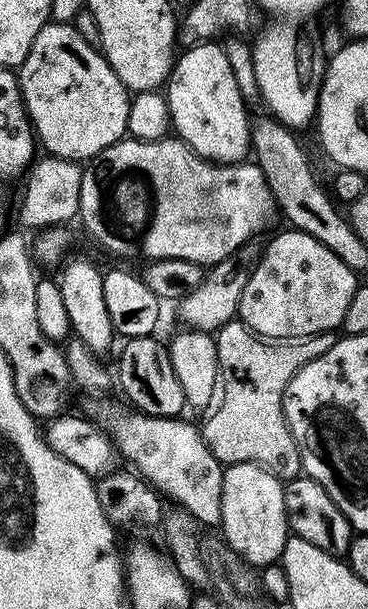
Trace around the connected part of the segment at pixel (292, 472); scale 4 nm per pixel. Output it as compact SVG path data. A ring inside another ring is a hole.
M240 319L227 322L217 331L214 342L218 352L220 370L220 400L217 402L218 410L206 422L201 422L200 430L212 455L223 466L250 461L253 465L263 465L269 473L274 474L283 483L294 480L302 473L302 460L298 444L288 427L282 406L284 391L288 387L292 375L296 375L296 371L300 371L300 367L304 367L312 359L324 355L324 351L328 351L334 346L335 340L333 332L313 333L311 337L297 339L261 337L259 333L252 332Z

